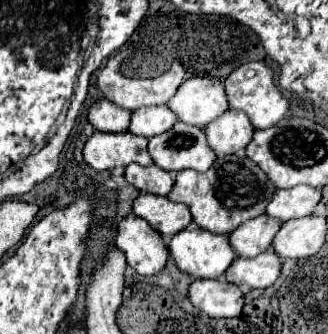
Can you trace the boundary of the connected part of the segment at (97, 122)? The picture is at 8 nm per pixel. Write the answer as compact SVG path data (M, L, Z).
M102 99L102 101L96 101L92 107L90 107L90 113L88 113L88 119L90 123L98 129L98 131L104 131L104 133L122 133L122 131L128 131L128 125L130 125L130 117L132 117L132 111L108 101L108 99Z

